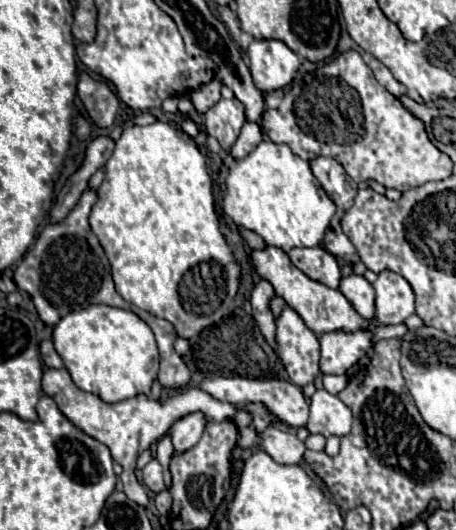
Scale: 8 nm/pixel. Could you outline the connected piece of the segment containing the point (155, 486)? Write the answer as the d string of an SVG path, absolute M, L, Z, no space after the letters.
M152 458L152 460L144 466L142 474L144 474L144 484L146 484L152 492L162 492L162 490L166 490L166 486L164 486L164 476L162 476L162 466L160 466L160 462L158 462L156 458Z

